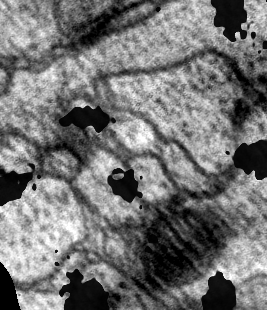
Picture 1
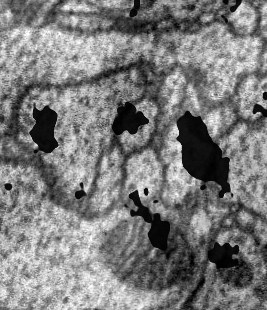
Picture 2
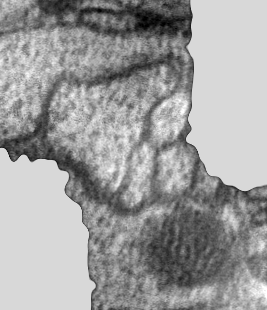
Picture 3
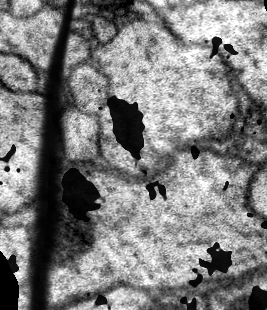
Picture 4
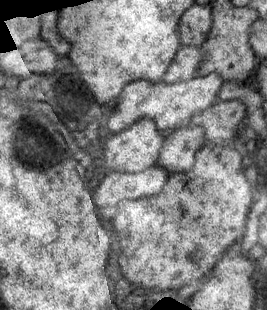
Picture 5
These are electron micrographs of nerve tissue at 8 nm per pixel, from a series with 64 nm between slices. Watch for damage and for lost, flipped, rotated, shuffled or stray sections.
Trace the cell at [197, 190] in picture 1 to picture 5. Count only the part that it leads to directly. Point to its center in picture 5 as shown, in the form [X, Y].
[122, 186]

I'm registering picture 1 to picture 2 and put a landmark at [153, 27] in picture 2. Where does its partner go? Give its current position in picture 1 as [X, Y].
[75, 49]

